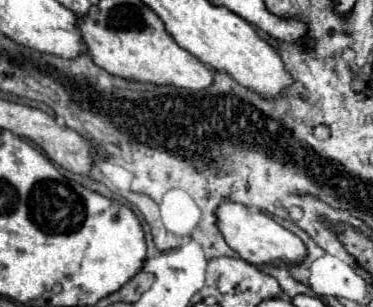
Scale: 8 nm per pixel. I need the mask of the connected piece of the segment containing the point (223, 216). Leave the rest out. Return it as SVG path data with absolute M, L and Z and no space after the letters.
M227 202L217 208L219 228L223 232L225 242L251 266L287 266L287 264L301 264L307 258L307 248L299 236L279 226L271 216L263 212L251 212L241 204Z

